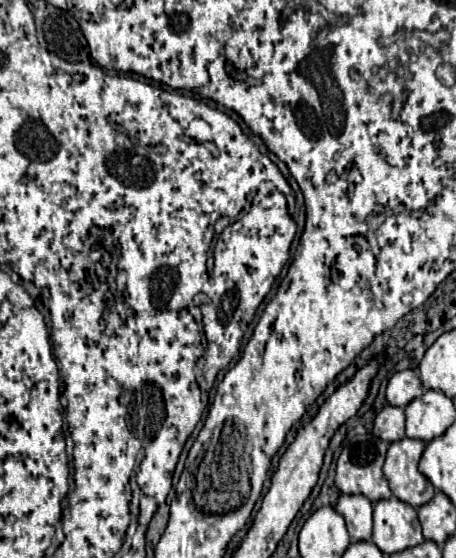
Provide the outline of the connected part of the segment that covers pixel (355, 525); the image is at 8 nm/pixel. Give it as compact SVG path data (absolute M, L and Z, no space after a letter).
M340 496L336 512L344 516L352 540L372 538L372 502L364 496Z

